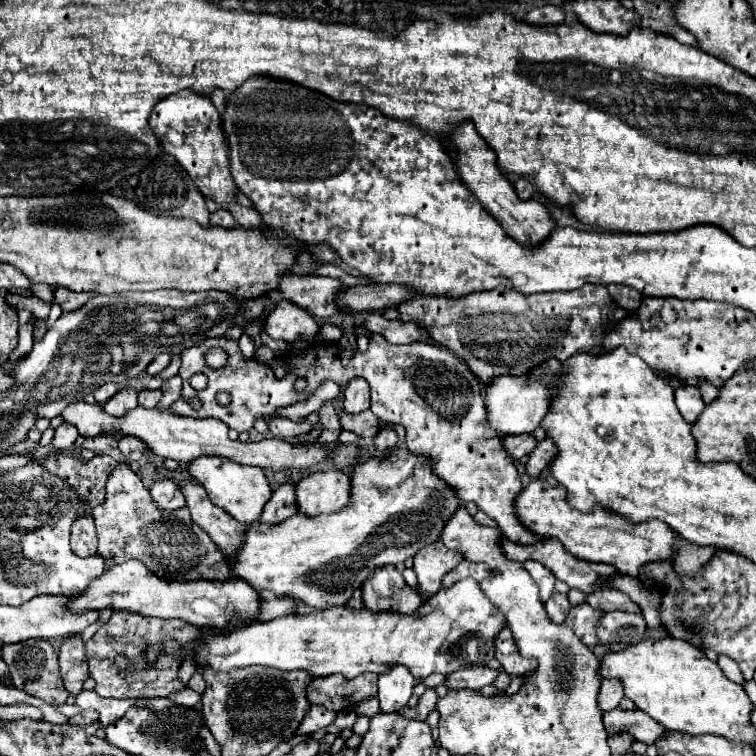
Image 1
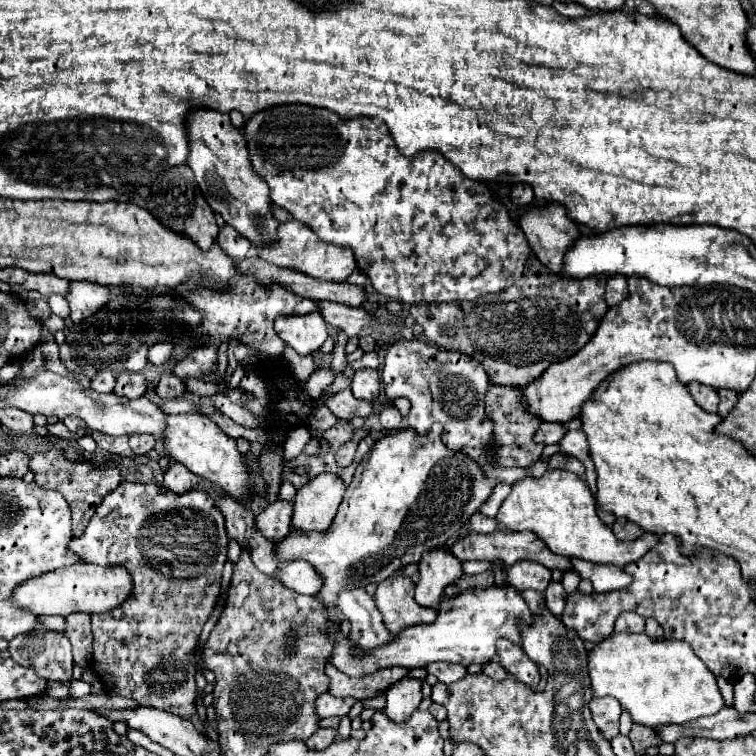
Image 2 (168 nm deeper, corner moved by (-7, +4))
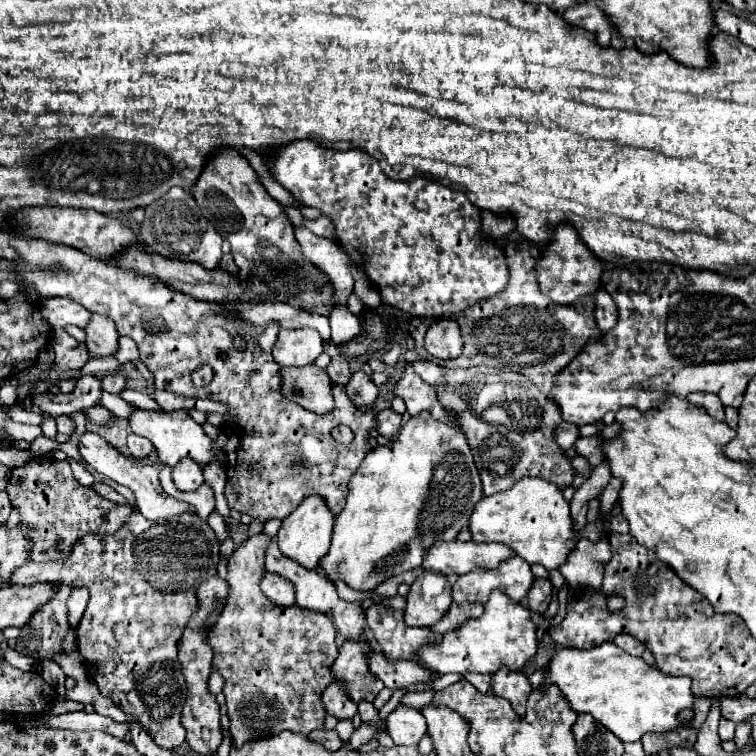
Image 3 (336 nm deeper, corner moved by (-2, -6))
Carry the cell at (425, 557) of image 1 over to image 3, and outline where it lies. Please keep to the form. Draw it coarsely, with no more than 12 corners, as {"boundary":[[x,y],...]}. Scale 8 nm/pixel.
{"boundary":[[423,571],[407,595],[405,623],[433,627],[451,603],[441,573]]}

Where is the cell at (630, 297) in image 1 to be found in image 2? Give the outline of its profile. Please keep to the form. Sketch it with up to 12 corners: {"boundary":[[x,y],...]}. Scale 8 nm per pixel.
{"boundary":[[610,275],[604,301],[608,307],[628,297],[626,277]]}

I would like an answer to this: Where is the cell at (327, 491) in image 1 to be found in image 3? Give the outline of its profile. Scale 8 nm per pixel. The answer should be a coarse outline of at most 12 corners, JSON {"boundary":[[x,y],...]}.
{"boundary":[[309,495],[283,519],[283,555],[315,569],[329,551],[333,513]]}

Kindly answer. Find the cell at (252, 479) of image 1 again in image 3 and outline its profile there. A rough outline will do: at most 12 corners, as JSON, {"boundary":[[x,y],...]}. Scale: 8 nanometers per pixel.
{"boundary":[[137,409],[129,427],[159,463],[213,461],[213,439],[187,411]]}

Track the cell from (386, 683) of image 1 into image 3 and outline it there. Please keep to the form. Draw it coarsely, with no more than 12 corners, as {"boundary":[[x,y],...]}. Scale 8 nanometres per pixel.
{"boundary":[[399,703],[385,721],[395,745],[417,745],[427,731],[419,709]]}

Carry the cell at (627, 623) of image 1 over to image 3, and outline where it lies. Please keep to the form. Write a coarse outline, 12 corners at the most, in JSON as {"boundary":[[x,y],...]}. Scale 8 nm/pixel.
{"boundary":[[617,635],[617,647],[629,655],[641,655],[645,645],[633,635]]}

